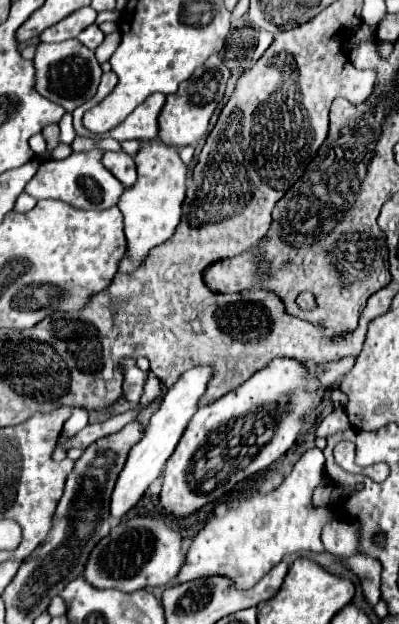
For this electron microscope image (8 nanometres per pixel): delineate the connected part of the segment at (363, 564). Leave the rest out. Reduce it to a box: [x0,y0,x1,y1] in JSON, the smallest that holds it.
[345,555,381,605]

